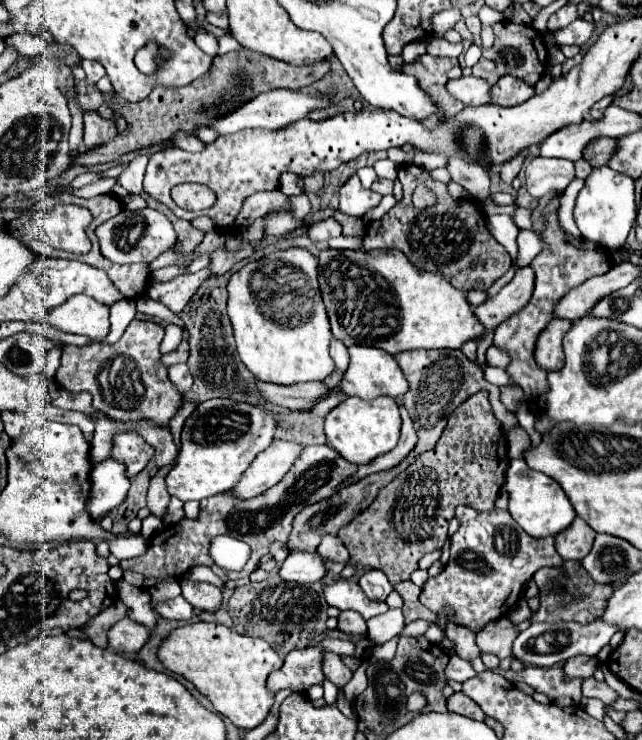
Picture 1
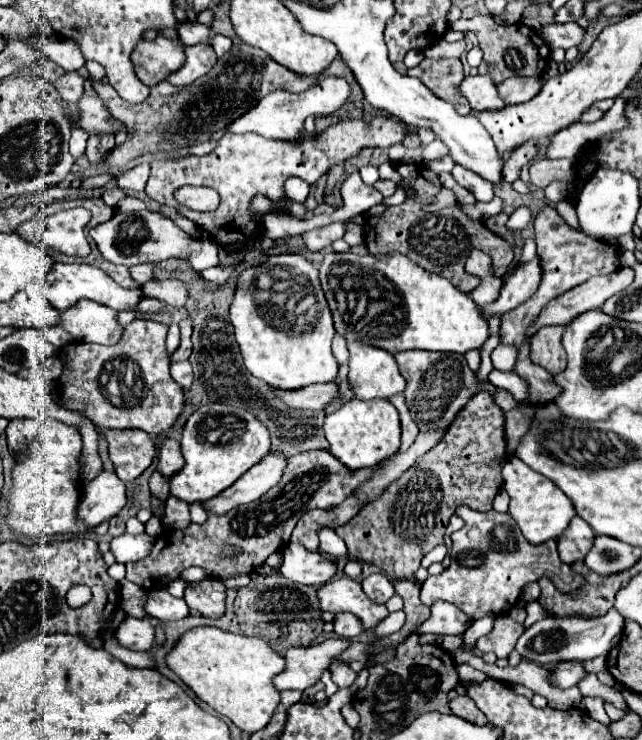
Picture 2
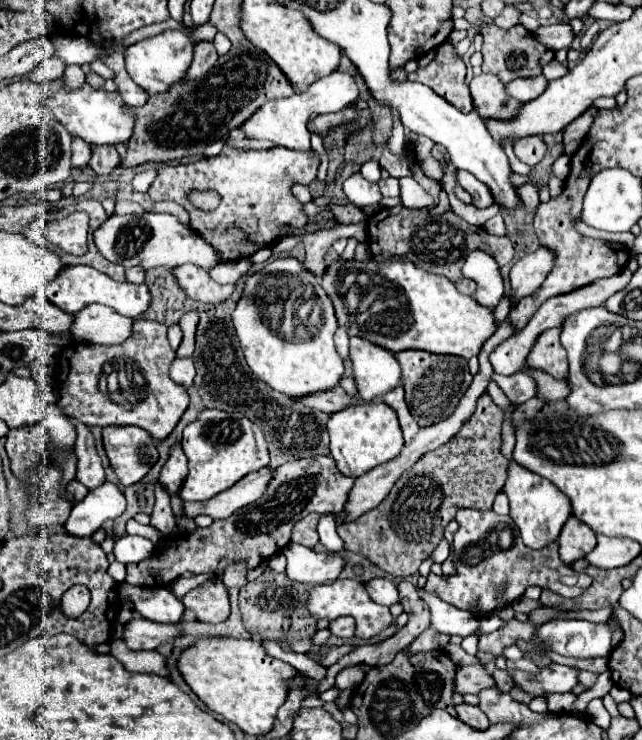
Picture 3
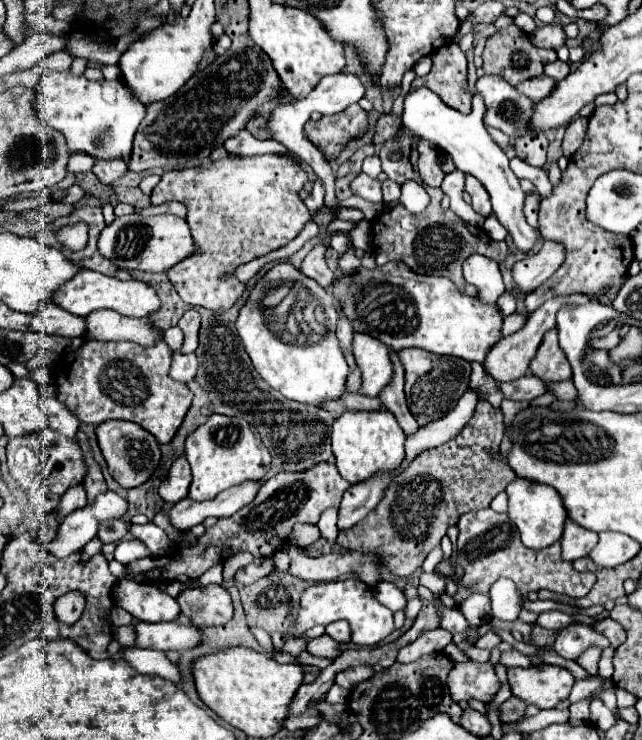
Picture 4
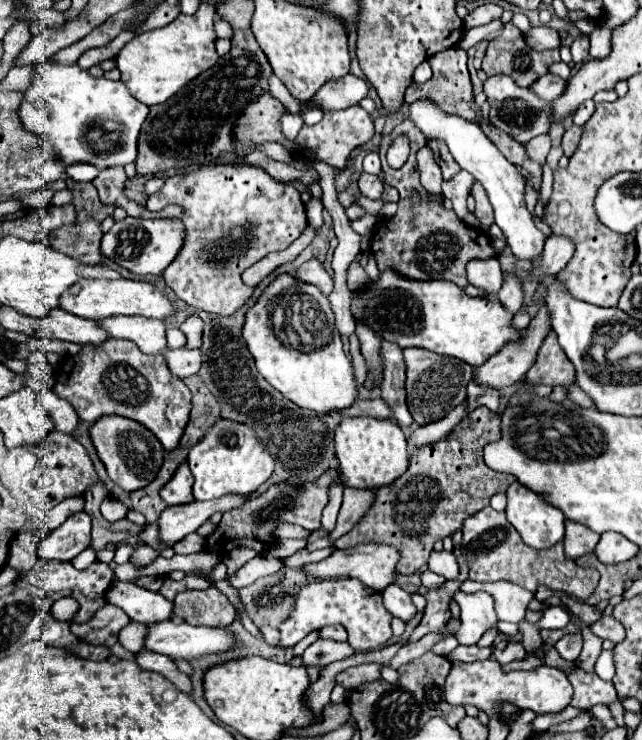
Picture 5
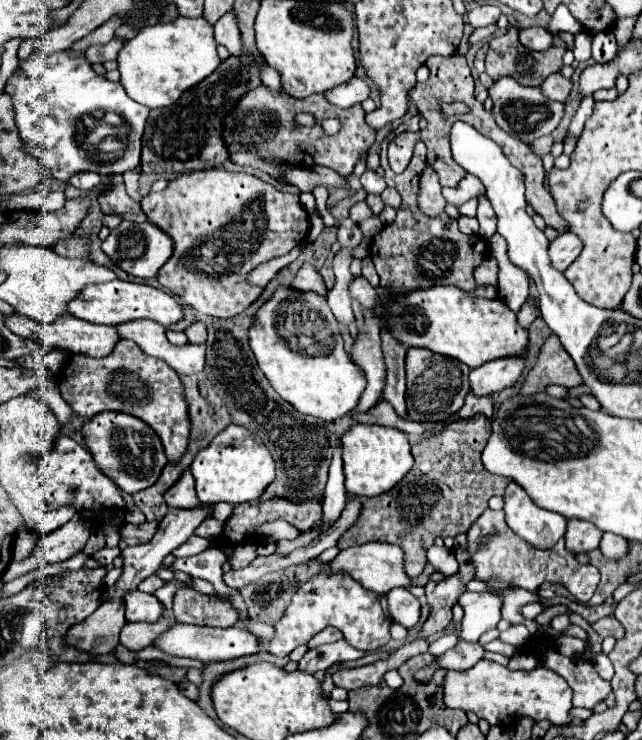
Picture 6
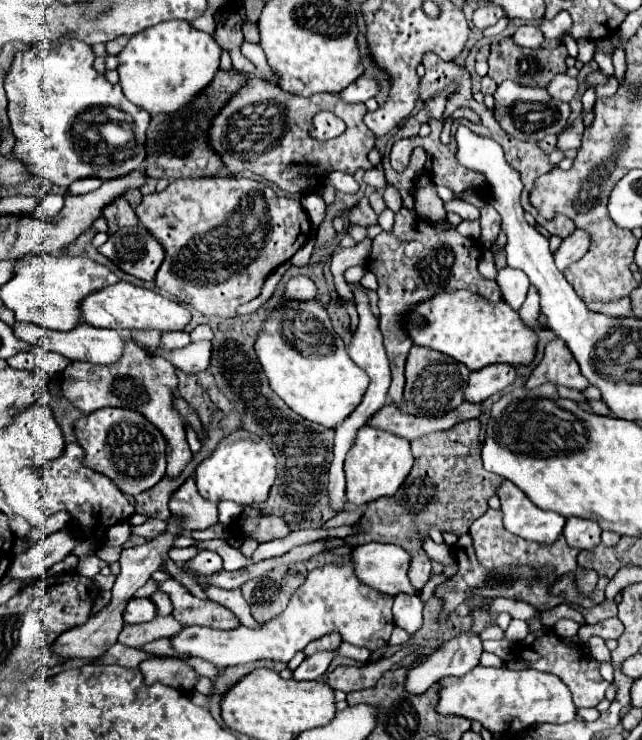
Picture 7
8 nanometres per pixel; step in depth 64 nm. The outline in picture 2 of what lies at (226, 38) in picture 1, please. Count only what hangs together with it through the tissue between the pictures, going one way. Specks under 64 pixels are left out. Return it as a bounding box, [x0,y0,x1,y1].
[212,34,232,56]

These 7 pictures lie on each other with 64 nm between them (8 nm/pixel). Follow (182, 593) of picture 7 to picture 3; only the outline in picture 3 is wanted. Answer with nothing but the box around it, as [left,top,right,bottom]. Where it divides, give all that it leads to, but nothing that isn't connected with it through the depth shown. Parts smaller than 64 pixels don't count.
[182,578,230,624]

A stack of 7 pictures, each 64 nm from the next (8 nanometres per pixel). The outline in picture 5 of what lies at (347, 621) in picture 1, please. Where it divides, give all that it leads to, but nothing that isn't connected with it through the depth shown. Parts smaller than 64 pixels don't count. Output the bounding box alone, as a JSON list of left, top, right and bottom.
[318,626,346,642]

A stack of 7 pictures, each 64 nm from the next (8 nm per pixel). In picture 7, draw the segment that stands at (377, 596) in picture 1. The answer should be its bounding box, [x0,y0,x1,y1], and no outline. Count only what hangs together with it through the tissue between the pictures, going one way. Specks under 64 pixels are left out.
[394,594,422,634]

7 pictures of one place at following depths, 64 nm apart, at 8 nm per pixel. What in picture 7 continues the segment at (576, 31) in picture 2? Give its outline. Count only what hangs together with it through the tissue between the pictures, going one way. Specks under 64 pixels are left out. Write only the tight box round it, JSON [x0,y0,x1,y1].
[512,24,544,48]

